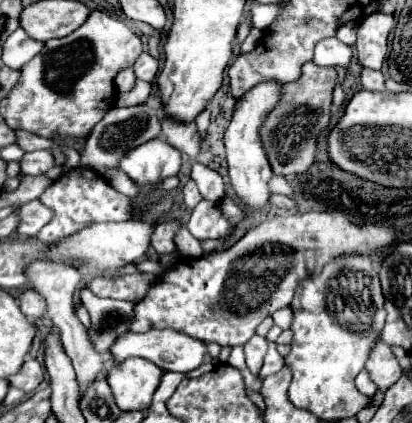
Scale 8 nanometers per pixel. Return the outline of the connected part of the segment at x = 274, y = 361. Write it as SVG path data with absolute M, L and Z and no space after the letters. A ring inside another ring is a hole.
M270 343L268 353L266 353L266 357L264 357L264 365L262 365L262 369L260 369L260 379L266 379L268 375L278 373L282 367L284 367L284 359L282 359L280 353L276 351L276 343Z

